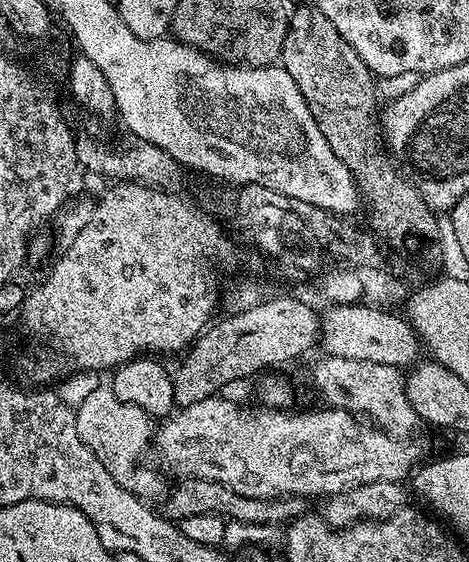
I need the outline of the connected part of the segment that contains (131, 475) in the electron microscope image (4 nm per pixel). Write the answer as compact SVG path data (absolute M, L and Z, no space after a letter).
M102 387L98 391L93 391L77 409L76 426L78 427L78 439L94 451L98 463L114 475L114 479L123 489L130 491L134 496L141 499L152 499L148 497L163 498L166 493L164 481L152 469L143 469L140 460L144 457L144 452L149 452L154 441L154 421L148 416L142 407L134 407L118 395L114 395L111 387Z

